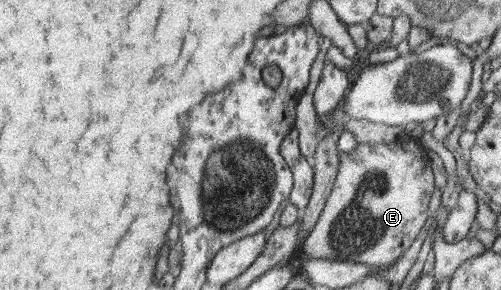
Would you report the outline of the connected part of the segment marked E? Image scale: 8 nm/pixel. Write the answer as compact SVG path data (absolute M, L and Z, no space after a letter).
M402 133L396 140L391 143L362 143L358 144L356 149L349 153L339 153L339 171L336 175L333 190L328 195L324 208L316 221L314 230L310 231L310 234L304 240L302 250L309 258L329 258L330 260L346 260L354 262L356 264L364 263L368 266L378 267L383 270L394 264L403 252L406 252L412 243L416 240L418 233L429 224L429 211L428 203L430 197L434 192L436 185L434 185L434 173L432 173L432 167L430 166L430 160L428 160L428 152L426 152L419 142L418 138L414 138L409 134Z

